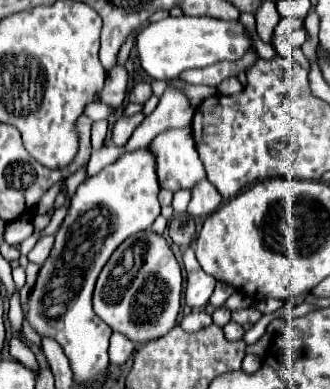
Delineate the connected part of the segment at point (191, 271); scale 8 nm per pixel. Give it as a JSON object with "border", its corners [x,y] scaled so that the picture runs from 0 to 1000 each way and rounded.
{"border":[[[567,635],[555,650],[555,676],[567,697],[567,743],[561,743],[561,784],[579,794],[615,794],[633,779],[633,763],[652,738],[652,717],[627,707],[591,666],[585,635]]]}

